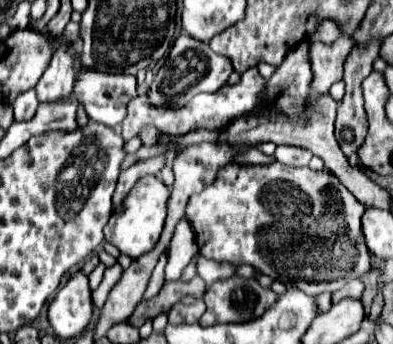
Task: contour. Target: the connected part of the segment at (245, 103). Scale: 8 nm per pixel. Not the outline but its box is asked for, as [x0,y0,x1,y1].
[121,67,265,141]

